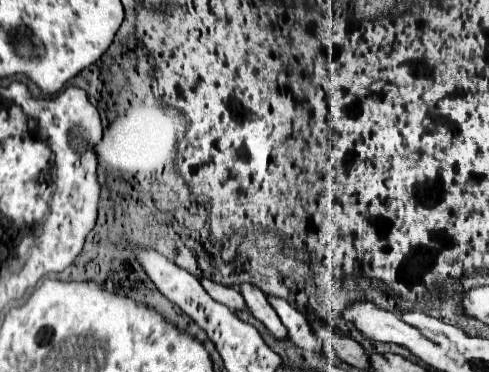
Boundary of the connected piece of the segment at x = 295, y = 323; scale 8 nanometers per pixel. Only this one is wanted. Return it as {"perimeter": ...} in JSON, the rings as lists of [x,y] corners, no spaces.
{"perimeter":[[[268,297],[268,301],[272,301],[272,307],[276,309],[276,313],[280,313],[280,319],[284,321],[284,325],[288,327],[290,333],[290,341],[296,343],[298,347],[306,349],[306,351],[316,351],[322,353],[322,341],[314,335],[308,319],[304,313],[300,313],[296,307],[292,307],[288,301],[278,299],[278,297]]]}

